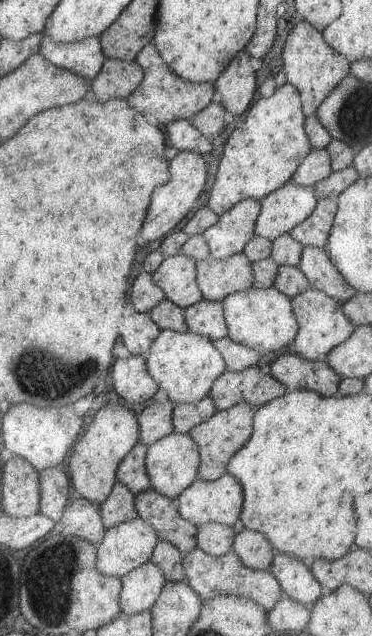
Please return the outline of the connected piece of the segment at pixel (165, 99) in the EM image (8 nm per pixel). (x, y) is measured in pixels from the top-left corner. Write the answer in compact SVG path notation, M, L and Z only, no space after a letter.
M154 41L145 45L145 49L137 55L136 60L145 69L145 78L142 85L127 100L155 126L166 127L170 122L179 119L188 120L216 98L213 82L192 83L190 80L182 79L169 63L166 63Z

